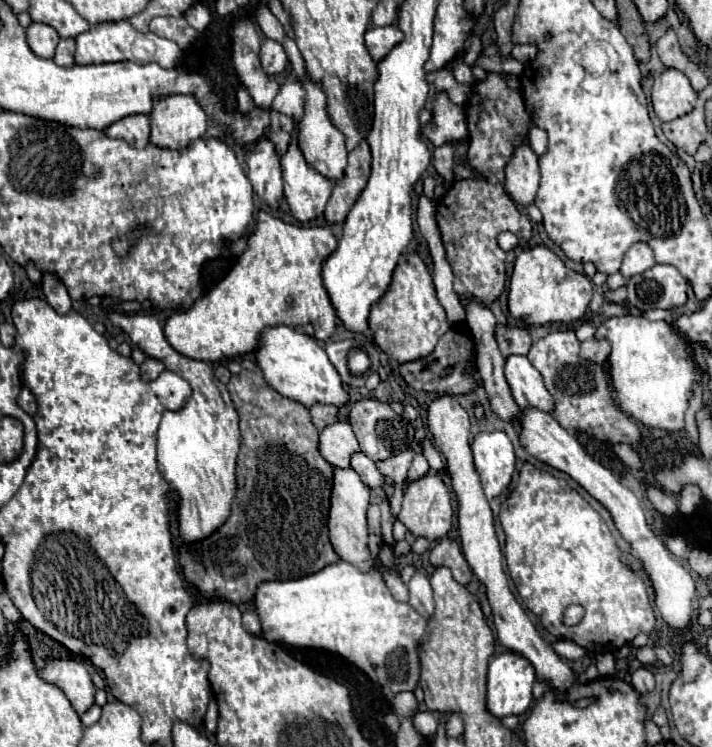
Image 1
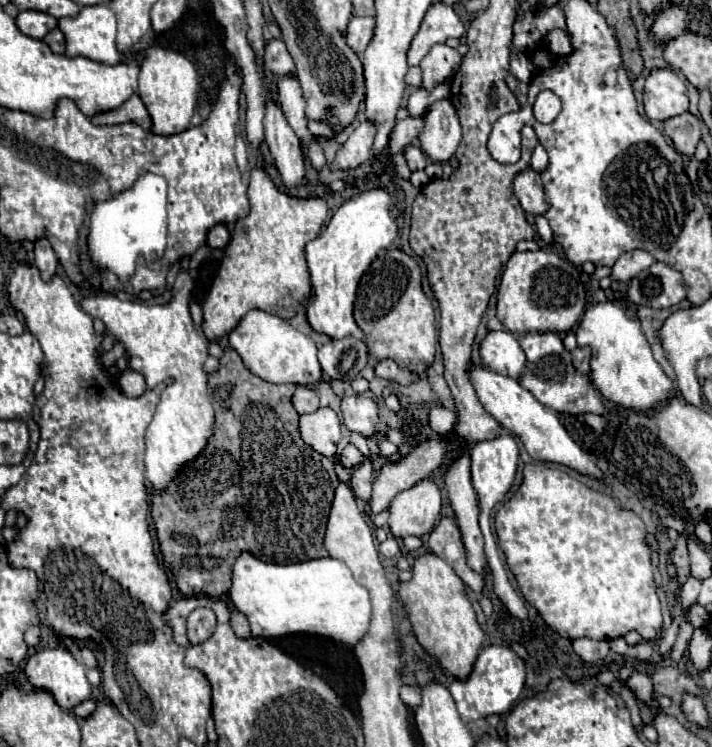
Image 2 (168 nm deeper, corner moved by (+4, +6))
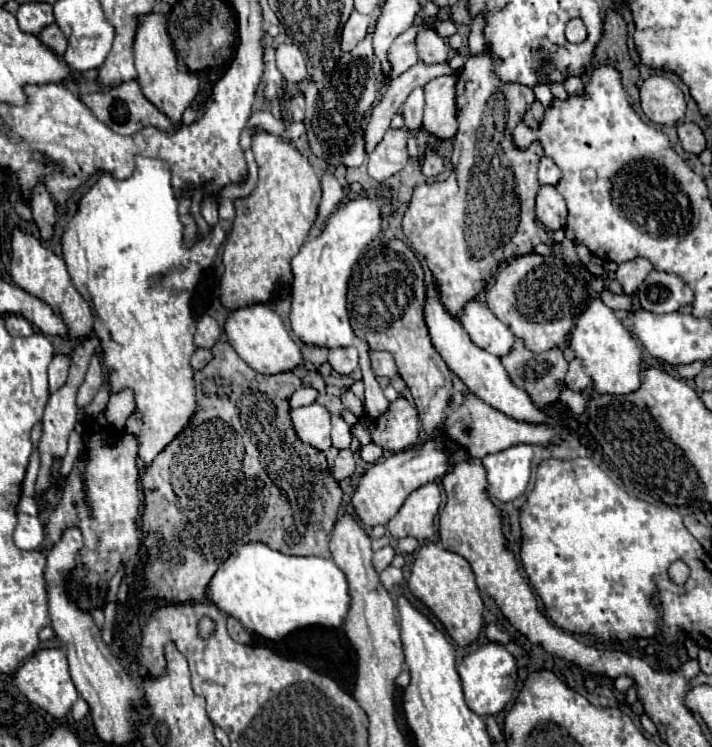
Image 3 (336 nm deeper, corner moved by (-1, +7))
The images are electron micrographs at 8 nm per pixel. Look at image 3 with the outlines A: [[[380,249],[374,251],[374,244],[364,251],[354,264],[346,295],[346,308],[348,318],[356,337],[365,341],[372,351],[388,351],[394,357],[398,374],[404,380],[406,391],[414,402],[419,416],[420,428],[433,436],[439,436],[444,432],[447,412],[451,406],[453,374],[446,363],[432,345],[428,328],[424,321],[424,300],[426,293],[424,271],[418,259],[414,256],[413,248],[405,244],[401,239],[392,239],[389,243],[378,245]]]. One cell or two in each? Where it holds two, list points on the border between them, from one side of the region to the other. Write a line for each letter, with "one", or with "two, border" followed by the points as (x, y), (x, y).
A: one

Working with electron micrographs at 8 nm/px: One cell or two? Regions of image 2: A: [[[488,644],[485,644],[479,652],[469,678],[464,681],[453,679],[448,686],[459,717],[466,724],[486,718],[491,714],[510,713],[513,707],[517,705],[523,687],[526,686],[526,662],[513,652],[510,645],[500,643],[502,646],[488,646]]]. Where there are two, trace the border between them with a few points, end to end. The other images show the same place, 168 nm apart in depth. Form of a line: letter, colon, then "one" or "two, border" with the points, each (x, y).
A: one

